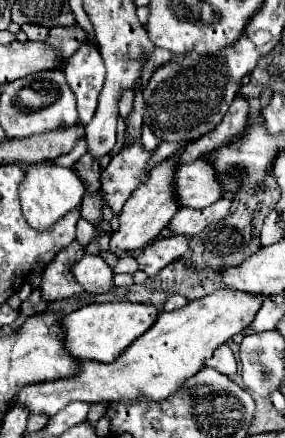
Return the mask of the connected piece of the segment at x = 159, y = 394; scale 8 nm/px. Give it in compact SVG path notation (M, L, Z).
M218 289L202 299L188 301L182 309L160 313L154 327L148 329L148 335L140 335L140 339L136 339L136 343L132 343L132 347L128 347L128 351L116 359L116 363L82 361L82 373L76 375L76 379L28 385L18 393L16 401L28 405L32 413L42 411L46 415L56 415L72 401L98 403L136 399L138 395L162 401L168 395L174 395L184 379L196 375L204 367L204 361L214 355L220 343L228 343L236 333L248 327L264 299L266 295Z

